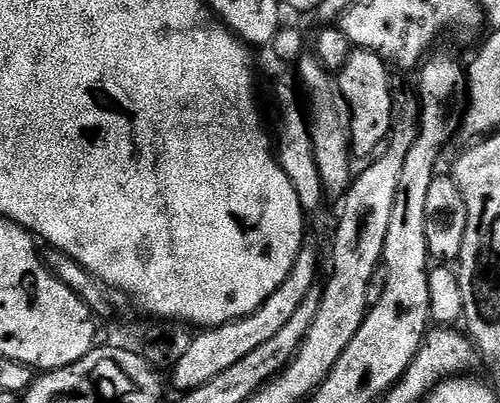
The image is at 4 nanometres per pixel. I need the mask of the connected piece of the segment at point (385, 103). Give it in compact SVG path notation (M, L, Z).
M355 48L337 74L338 86L350 108L350 152L355 158L367 159L375 146L390 136L396 89L390 86L389 72L381 57L367 49Z

